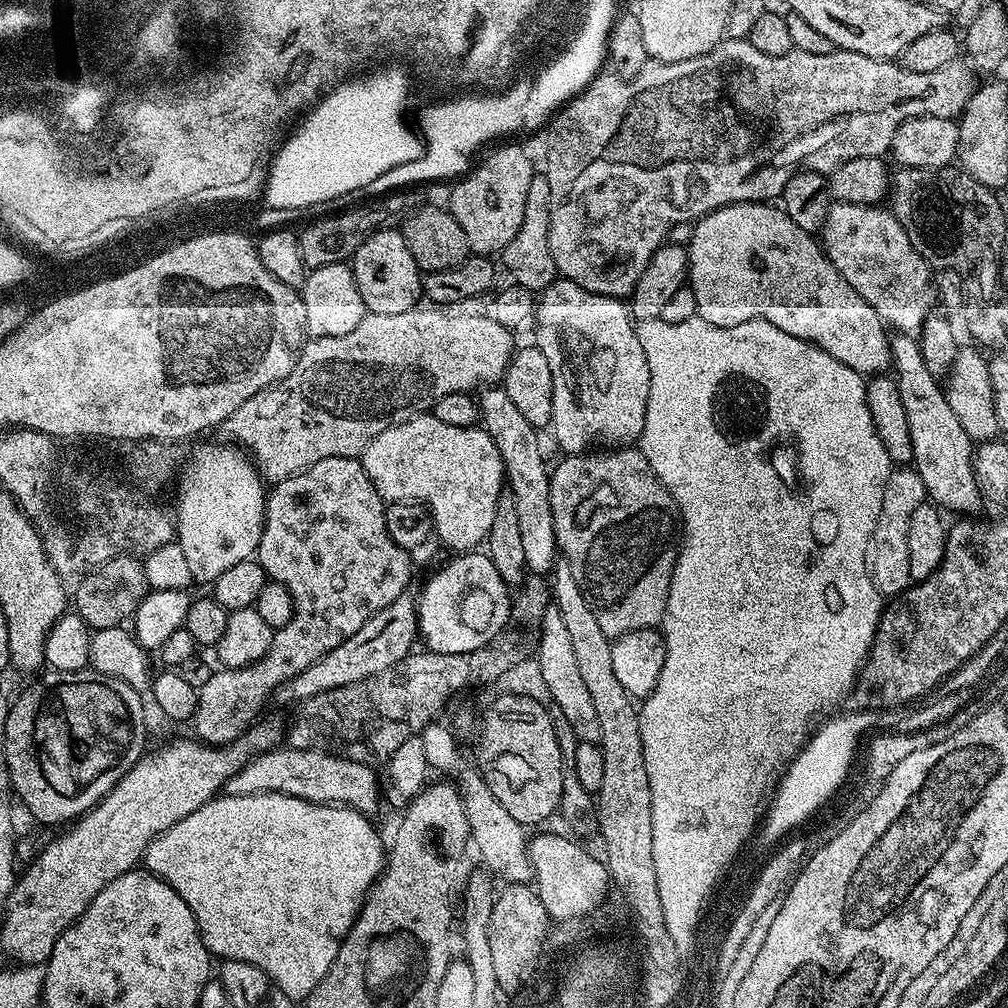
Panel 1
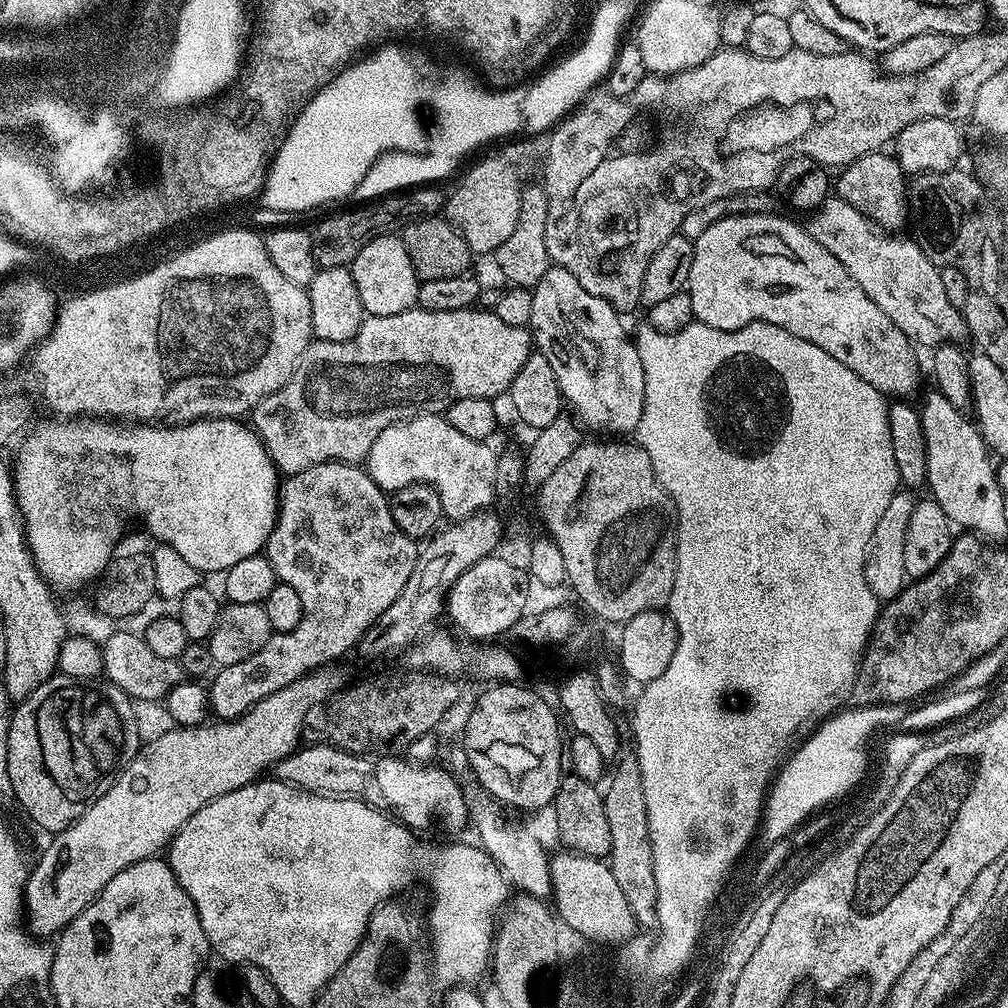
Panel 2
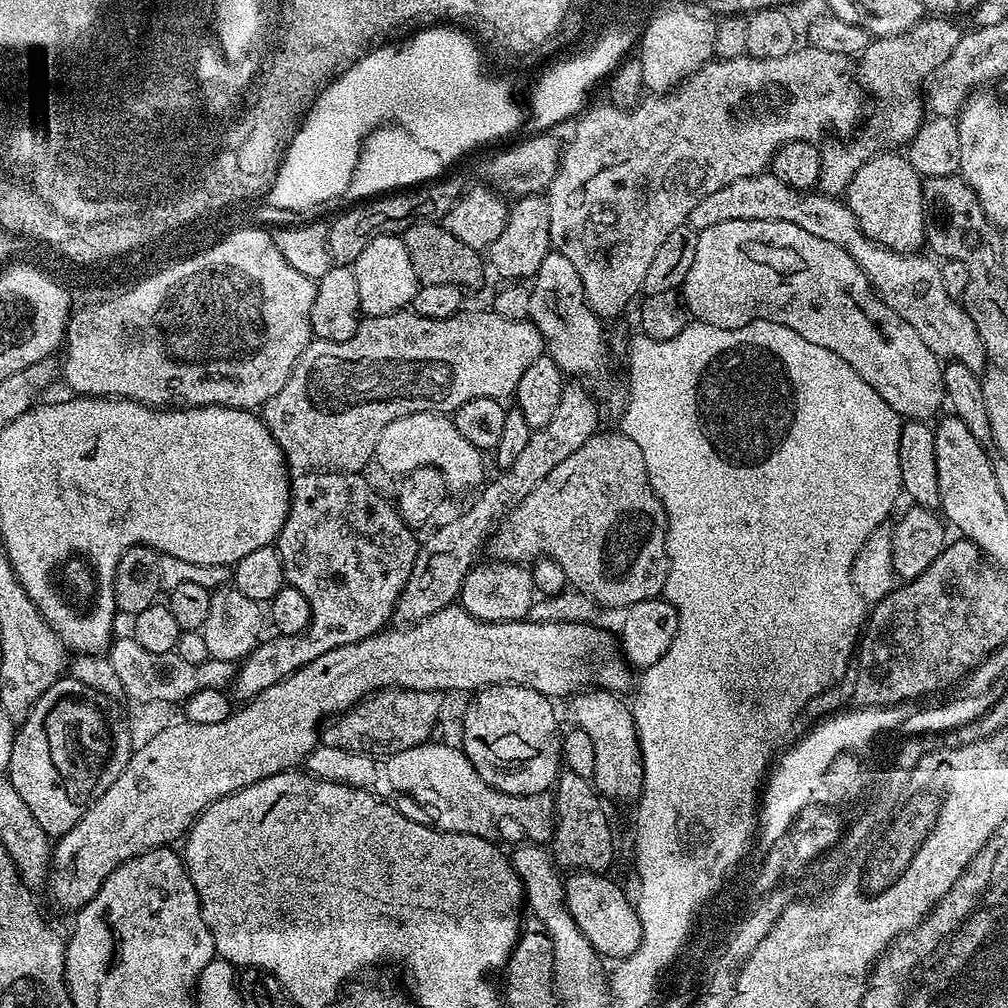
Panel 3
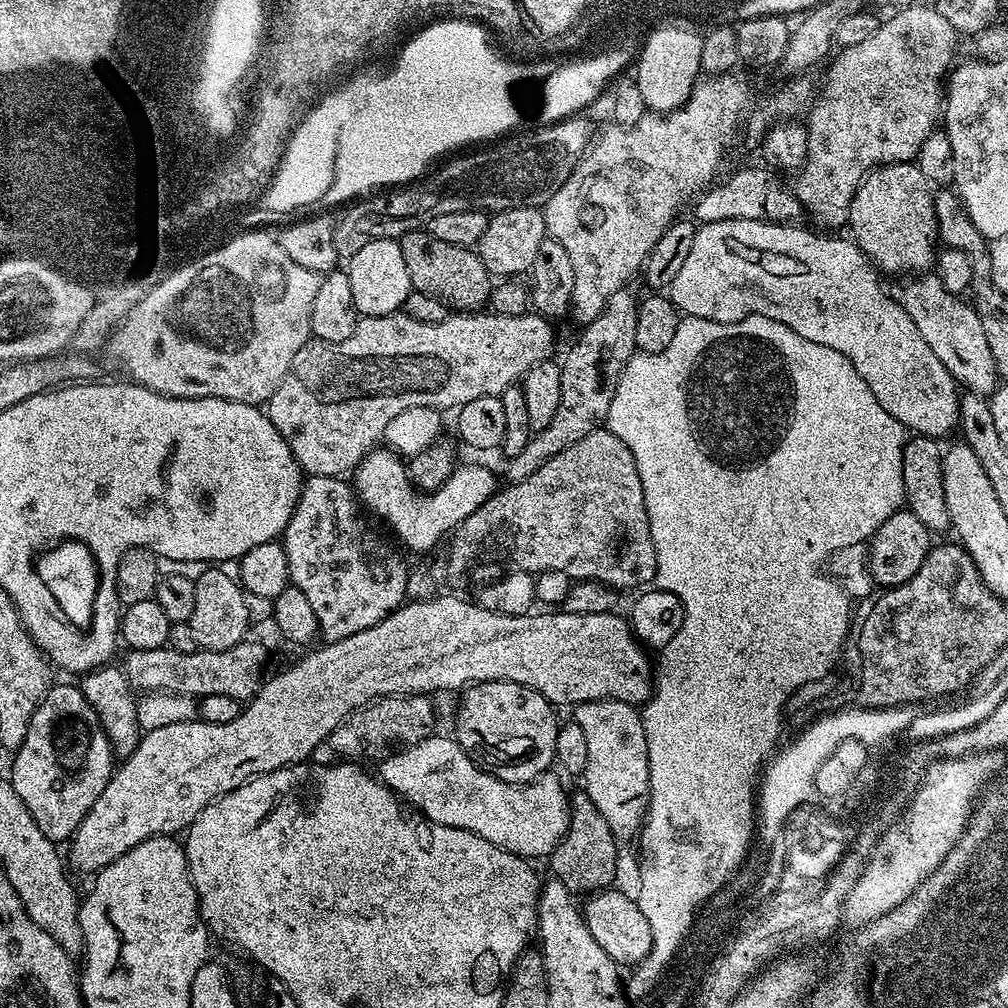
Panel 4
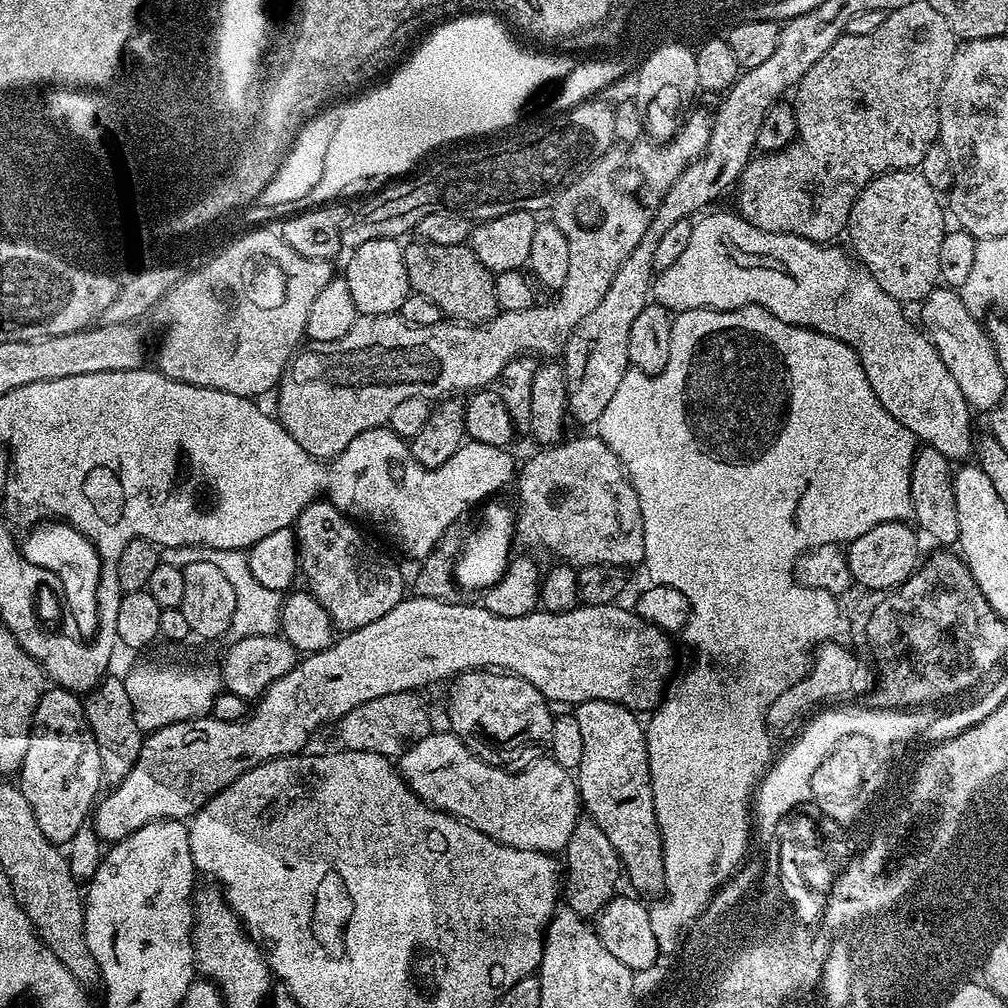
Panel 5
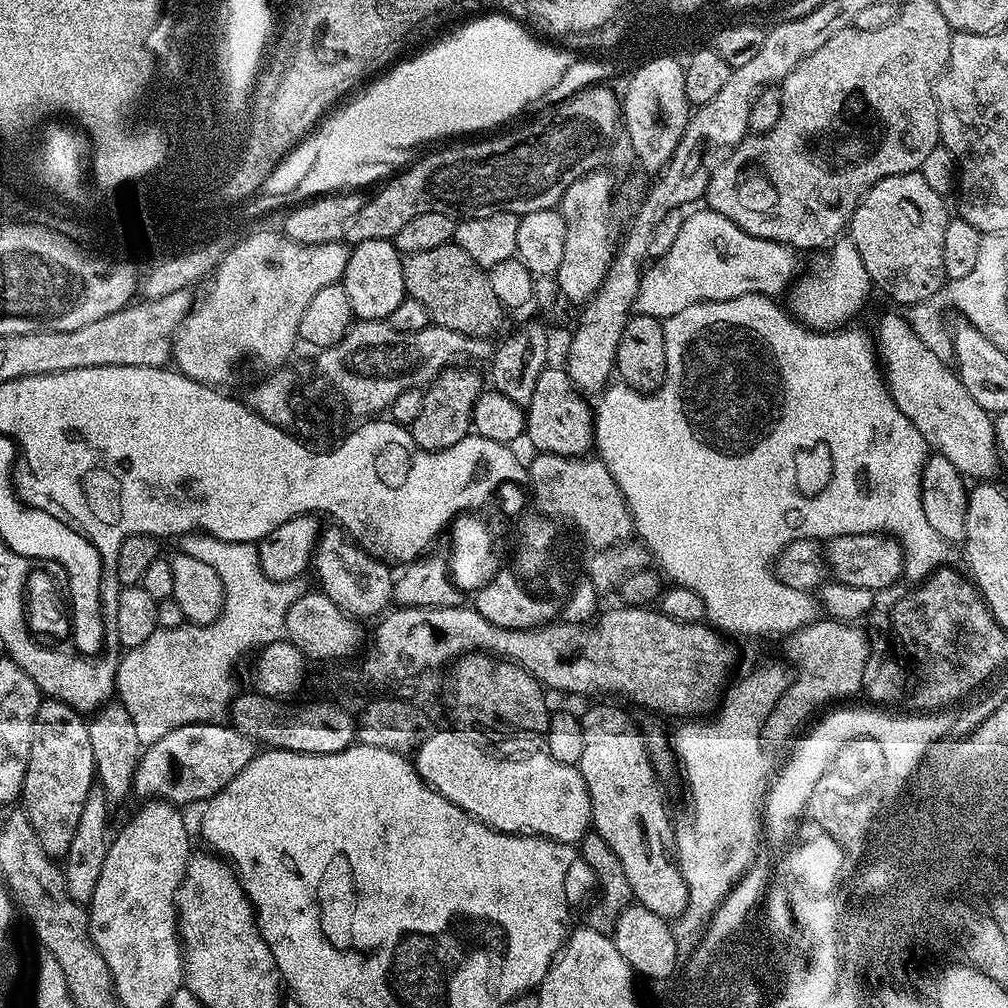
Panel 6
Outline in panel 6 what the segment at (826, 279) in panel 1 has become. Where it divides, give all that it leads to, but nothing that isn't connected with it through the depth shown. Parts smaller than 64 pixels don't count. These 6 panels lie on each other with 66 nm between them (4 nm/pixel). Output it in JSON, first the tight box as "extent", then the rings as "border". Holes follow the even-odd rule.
{"extent":[634,211,1002,482],"border":[[[689,211],[685,215],[674,246],[655,261],[656,268],[649,267],[640,277],[634,305],[639,315],[666,321],[686,310],[686,306],[707,300],[729,300],[751,292],[776,298],[793,283],[797,253],[789,245],[754,238],[734,226],[730,218],[703,211]],[[888,312],[880,320],[880,333],[874,336],[878,345],[878,360],[882,365],[884,383],[888,385],[888,391],[892,394],[892,400],[914,422],[914,426],[922,434],[924,443],[928,445],[933,453],[948,458],[957,467],[961,475],[971,478],[976,482],[988,482],[1000,468],[1002,453],[996,446],[996,425],[993,417],[974,398],[970,398],[970,390],[962,386],[960,377],[956,375],[951,367],[948,368],[940,361],[940,356],[935,347],[926,345],[922,338],[912,329],[911,323],[894,313]]]}

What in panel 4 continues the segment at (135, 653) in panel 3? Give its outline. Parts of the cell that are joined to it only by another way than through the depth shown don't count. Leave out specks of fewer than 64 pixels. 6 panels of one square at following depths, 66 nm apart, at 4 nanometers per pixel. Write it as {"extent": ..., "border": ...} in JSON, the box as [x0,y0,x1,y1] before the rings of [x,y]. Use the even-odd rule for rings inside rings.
{"extent":[122,638,268,702],"border":[[[246,638],[224,651],[199,648],[192,653],[180,653],[169,646],[154,650],[130,650],[122,667],[133,689],[140,692],[172,693],[193,698],[222,696],[234,698],[237,702],[247,702],[263,683],[264,666],[268,658],[265,646],[252,639]]]}

